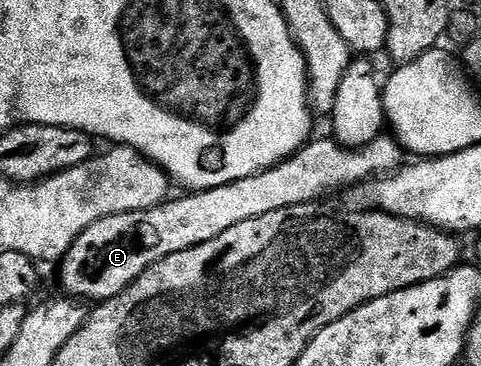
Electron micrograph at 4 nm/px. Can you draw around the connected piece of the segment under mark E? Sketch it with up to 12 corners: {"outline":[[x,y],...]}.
{"outline":[[393,135],[311,139],[231,184],[92,222],[67,297],[116,298],[168,254],[403,167]]}

